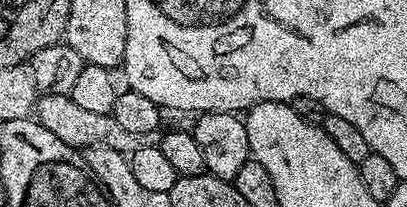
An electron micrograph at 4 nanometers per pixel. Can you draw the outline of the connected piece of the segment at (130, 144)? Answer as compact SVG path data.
M41 93L36 100L34 118L35 121L42 124L42 128L54 132L54 136L58 136L58 140L62 140L62 144L73 146L75 150L81 152L87 150L90 146L106 144L106 148L114 148L114 152L130 156L134 152L138 152L138 148L150 148L160 144L160 130L142 132L141 134L130 132L126 128L121 128L118 125L118 120L114 120L112 114L90 112L87 108L74 104L72 97L66 94Z

